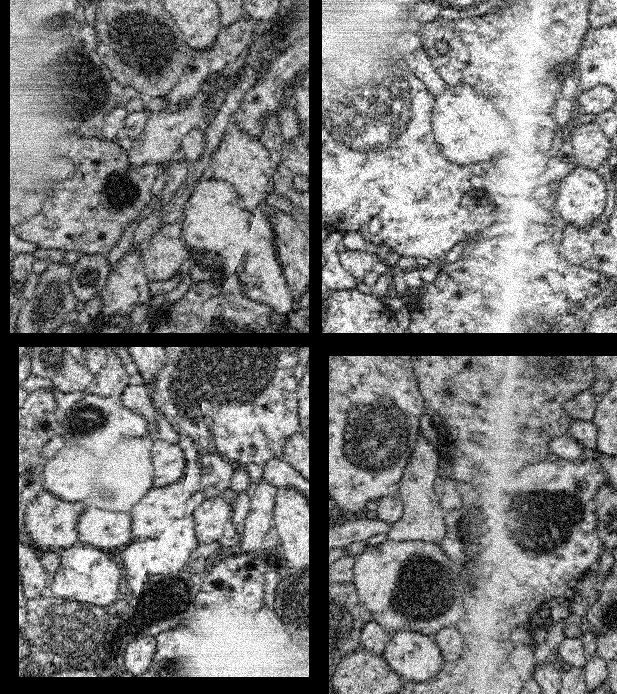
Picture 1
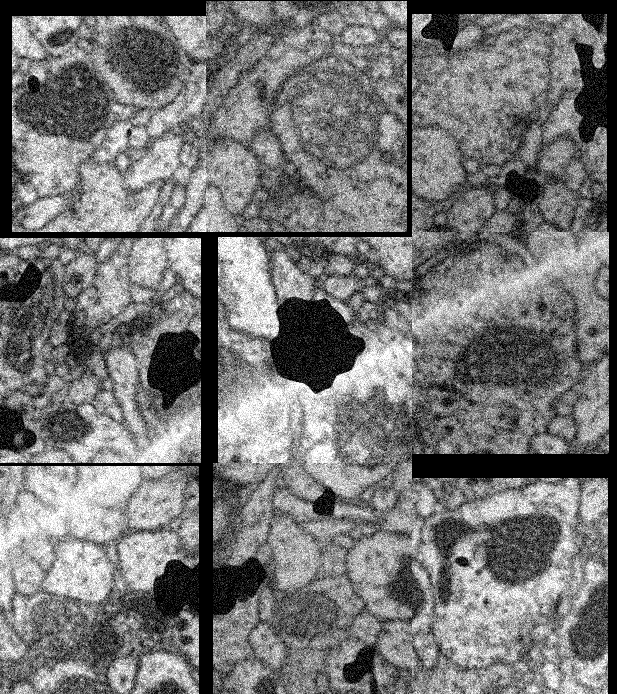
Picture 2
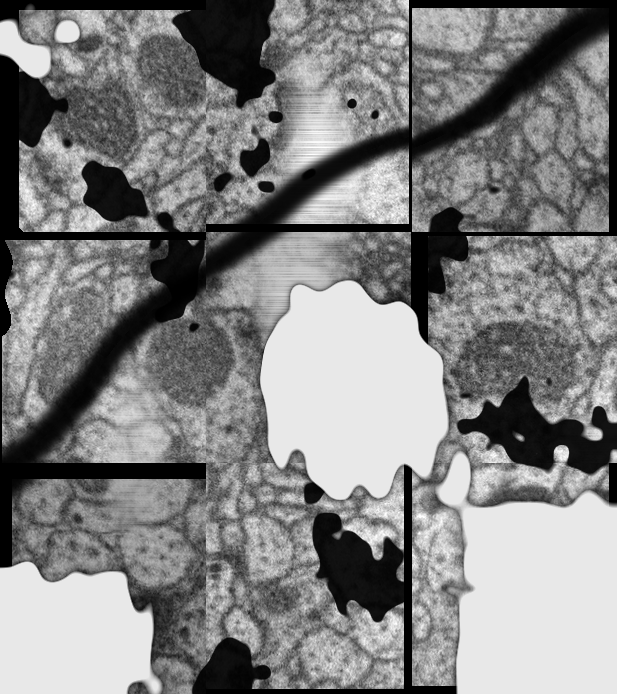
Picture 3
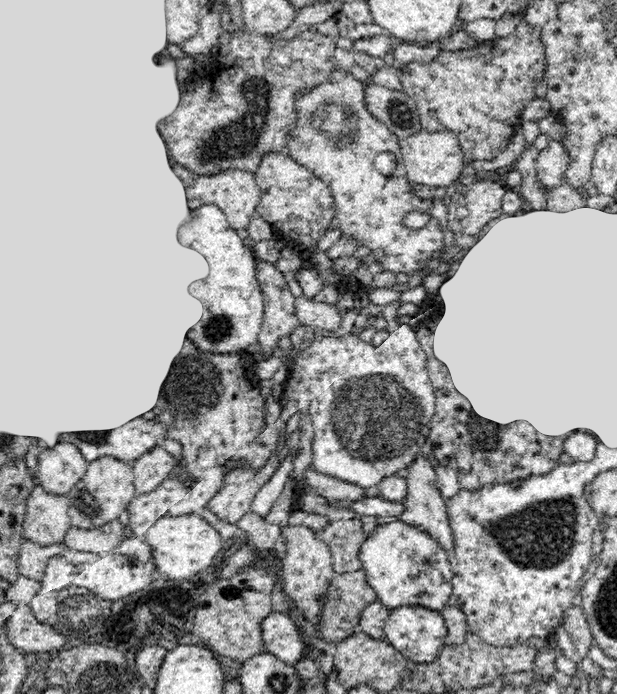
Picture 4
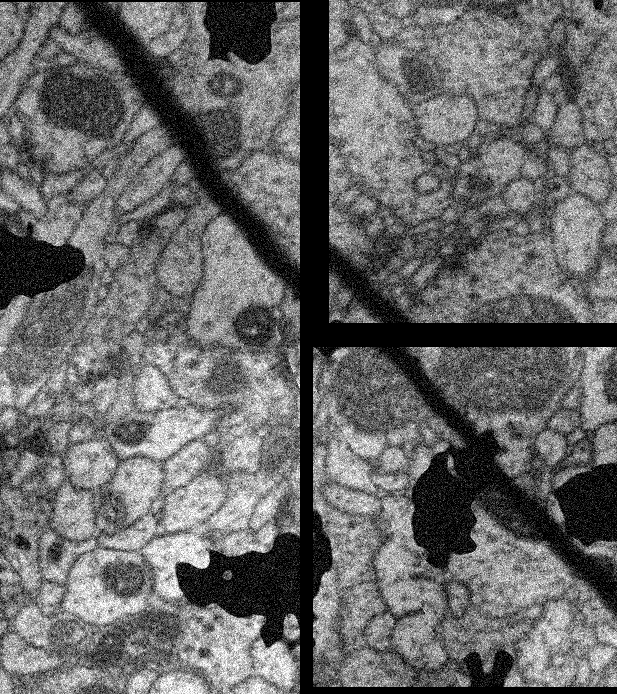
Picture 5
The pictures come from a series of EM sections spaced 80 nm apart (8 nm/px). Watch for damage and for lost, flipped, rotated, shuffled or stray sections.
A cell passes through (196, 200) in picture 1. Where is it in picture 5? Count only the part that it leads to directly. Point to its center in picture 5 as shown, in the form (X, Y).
(249, 302)

